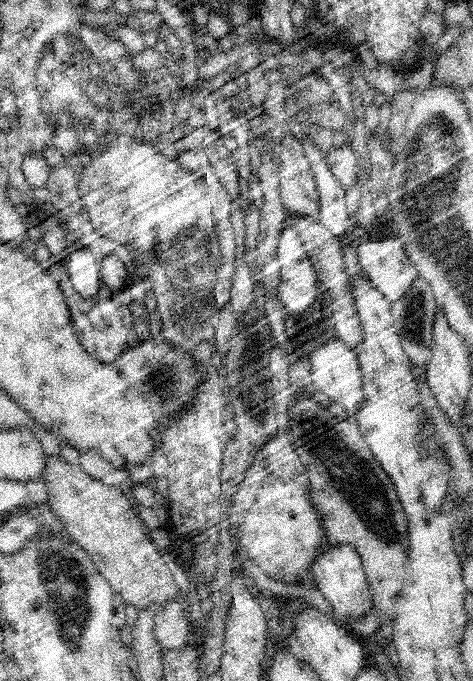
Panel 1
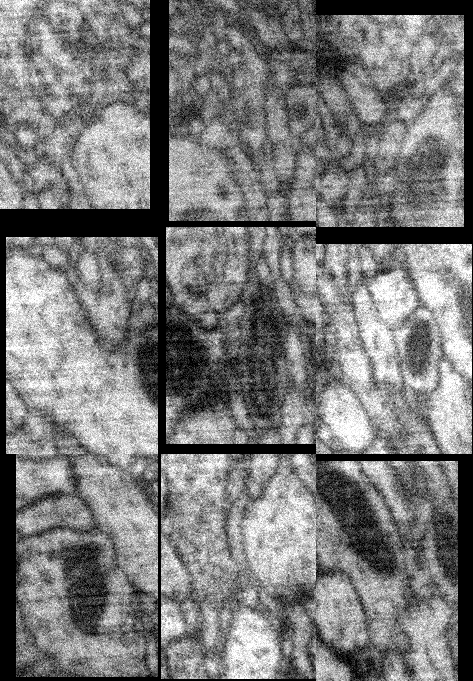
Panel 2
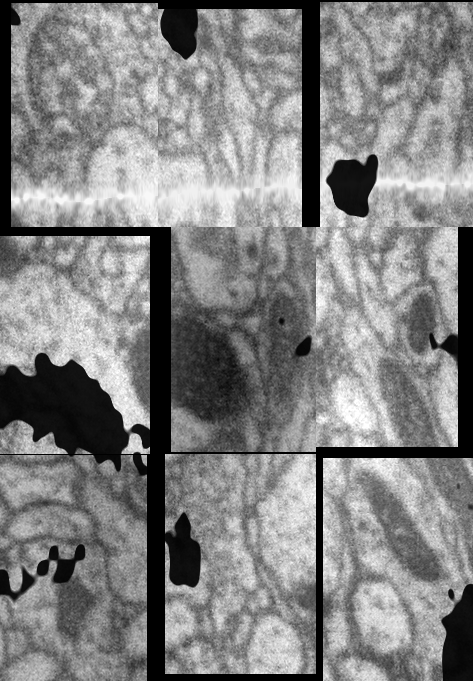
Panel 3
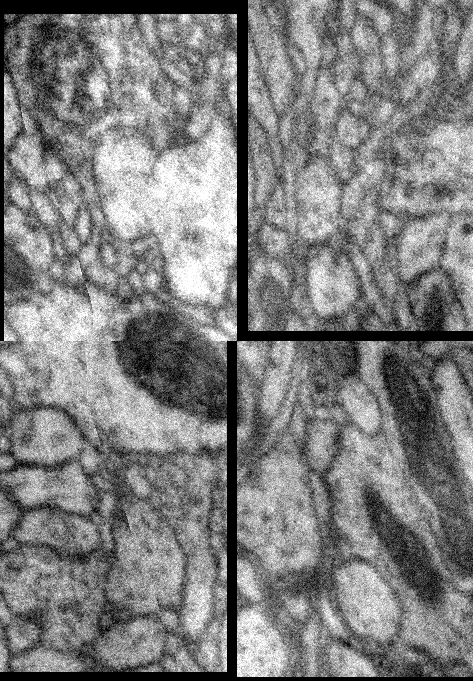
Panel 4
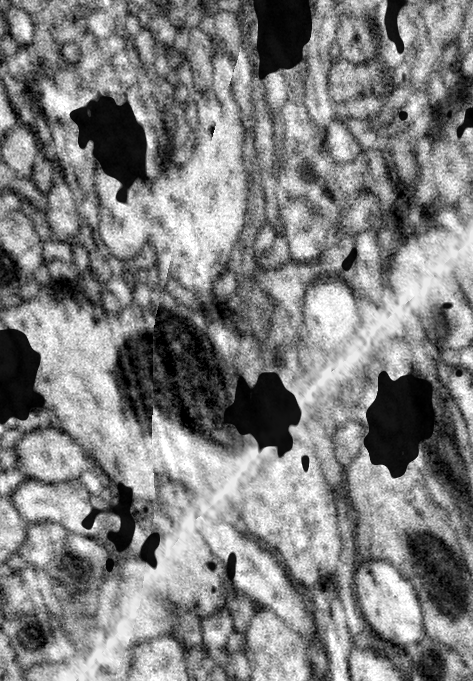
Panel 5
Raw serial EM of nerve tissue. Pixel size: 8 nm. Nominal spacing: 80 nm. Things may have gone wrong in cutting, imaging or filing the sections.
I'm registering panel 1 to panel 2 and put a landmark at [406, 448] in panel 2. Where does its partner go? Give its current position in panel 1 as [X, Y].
[406, 418]

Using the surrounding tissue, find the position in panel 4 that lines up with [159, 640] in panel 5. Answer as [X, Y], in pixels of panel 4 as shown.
[144, 666]

